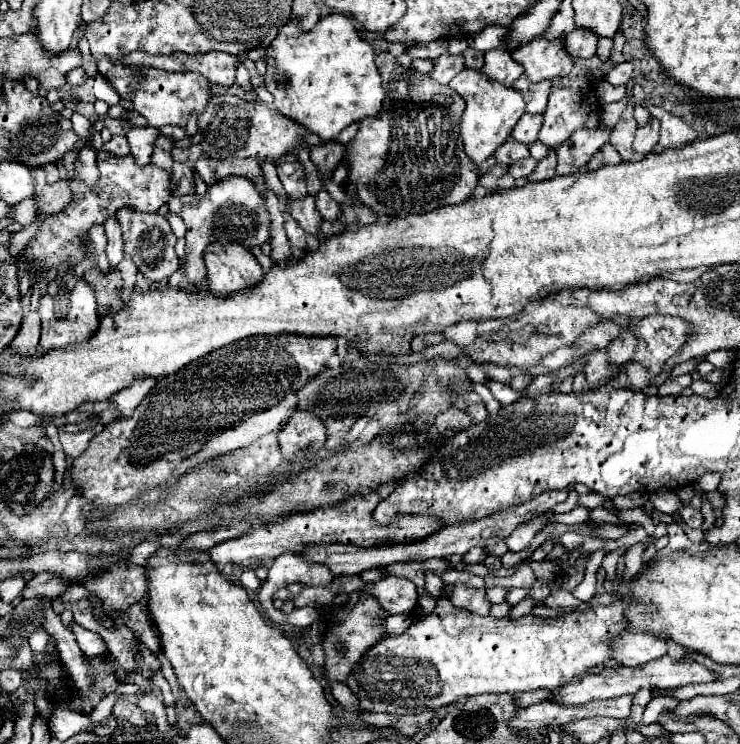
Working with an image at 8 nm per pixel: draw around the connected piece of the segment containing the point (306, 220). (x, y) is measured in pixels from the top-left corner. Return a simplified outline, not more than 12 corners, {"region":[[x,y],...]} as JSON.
{"region":[[311,195],[287,203],[287,213],[313,237],[323,217]]}

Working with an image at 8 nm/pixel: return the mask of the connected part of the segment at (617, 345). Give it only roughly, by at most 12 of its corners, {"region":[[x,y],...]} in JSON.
{"region":[[623,333],[609,345],[607,355],[617,367],[633,355],[633,337]]}

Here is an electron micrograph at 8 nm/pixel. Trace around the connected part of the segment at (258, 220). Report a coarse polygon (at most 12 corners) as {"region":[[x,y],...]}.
{"region":[[239,175],[171,197],[187,225],[183,269],[197,291],[209,245],[265,245],[271,217]]}

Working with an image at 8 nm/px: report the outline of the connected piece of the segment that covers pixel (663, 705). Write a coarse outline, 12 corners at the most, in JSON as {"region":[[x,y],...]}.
{"region":[[653,697],[645,708],[643,724],[651,728],[663,709],[679,704],[671,697]]}

